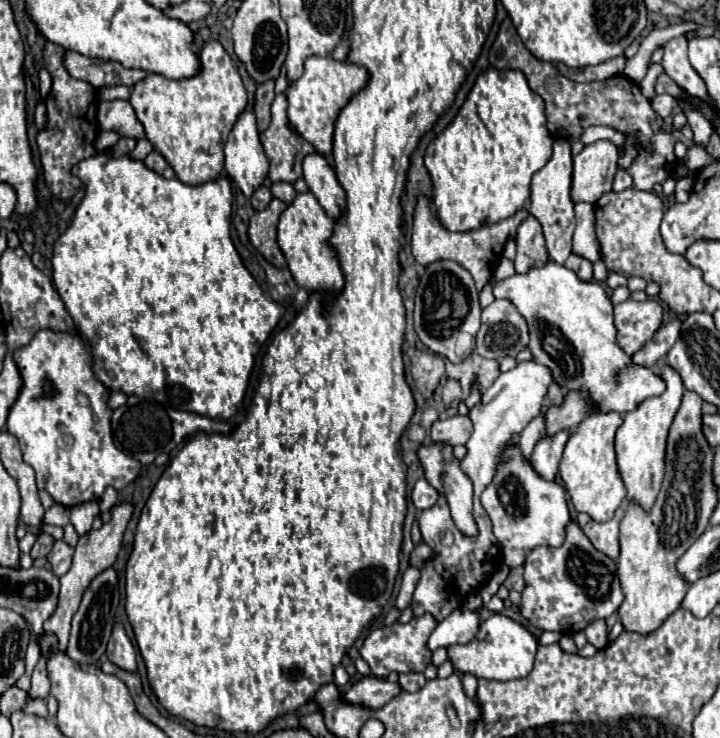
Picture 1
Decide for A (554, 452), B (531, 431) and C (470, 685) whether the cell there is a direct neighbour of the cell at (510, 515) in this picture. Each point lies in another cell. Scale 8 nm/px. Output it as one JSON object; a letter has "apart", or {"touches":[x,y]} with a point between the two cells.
{"A":{"touches":[539,474]},"B":{"touches":[521,455]},"C":"apart"}

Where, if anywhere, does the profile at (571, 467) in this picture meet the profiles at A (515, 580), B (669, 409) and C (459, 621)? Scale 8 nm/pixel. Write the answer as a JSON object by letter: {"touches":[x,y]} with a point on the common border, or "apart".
{"A":"apart","B":{"touches":[616,459]},"C":"apart"}

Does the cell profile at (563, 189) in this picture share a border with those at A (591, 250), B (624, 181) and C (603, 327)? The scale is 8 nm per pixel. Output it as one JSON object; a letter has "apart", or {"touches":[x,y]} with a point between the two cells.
{"A":{"touches":[574,229]},"B":"apart","C":{"touches":[555,261]}}

